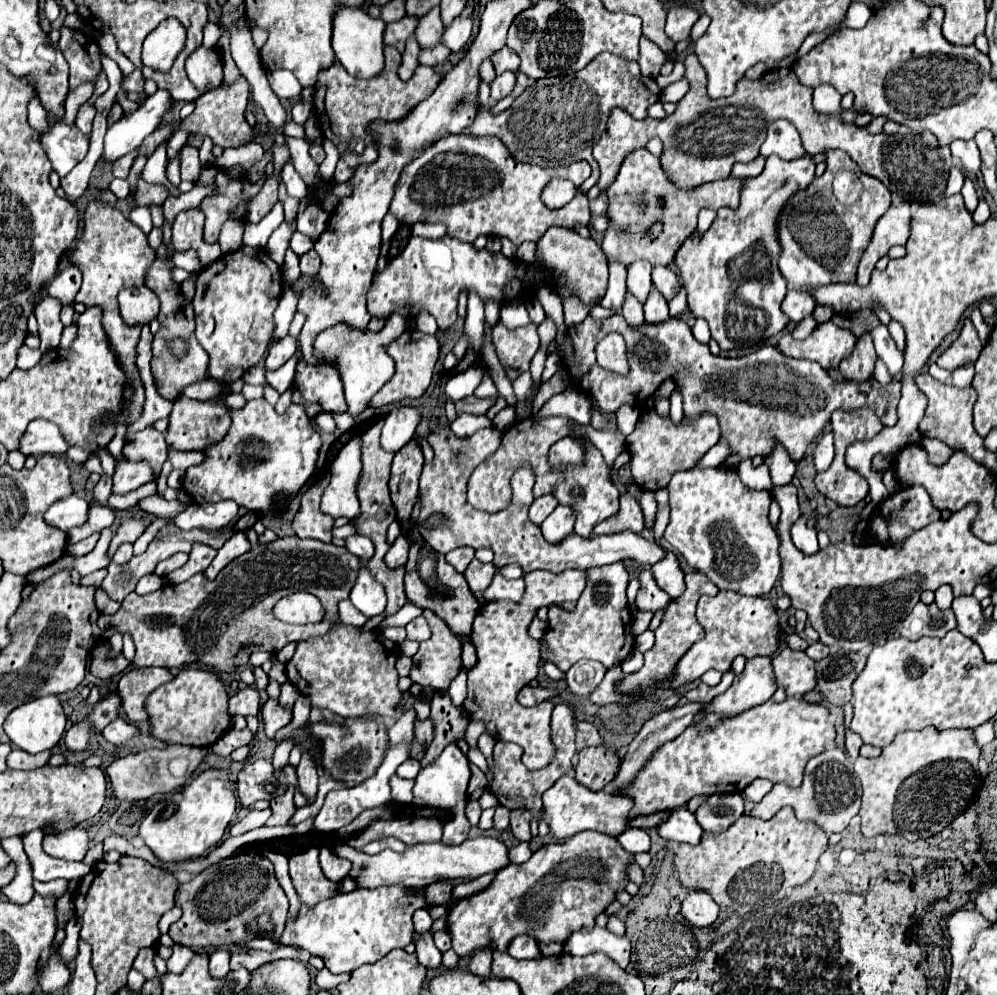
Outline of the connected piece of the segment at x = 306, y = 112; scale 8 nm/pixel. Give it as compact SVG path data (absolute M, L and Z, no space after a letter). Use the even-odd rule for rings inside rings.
M297 101L295 107L291 109L291 119L299 125L303 125L309 117L313 115L313 105L311 103L303 103L303 101Z

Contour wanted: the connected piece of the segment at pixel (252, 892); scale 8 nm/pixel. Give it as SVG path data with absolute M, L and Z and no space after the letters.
M257 851L227 857L195 875L189 883L179 885L175 905L183 909L183 917L171 925L169 937L195 949L231 949L251 939L265 939L263 933L249 931L249 923L261 915L267 915L273 923L273 933L281 935L289 917L289 899L275 877L275 867Z

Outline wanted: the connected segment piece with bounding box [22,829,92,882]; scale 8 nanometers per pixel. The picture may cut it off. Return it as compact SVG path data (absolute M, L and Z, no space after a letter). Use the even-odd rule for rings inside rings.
M33 830L22 837L24 850L30 859L33 878L38 881L51 881L51 879L81 879L89 873L92 867L85 863L69 863L63 859L49 857L42 848L44 833L42 830Z

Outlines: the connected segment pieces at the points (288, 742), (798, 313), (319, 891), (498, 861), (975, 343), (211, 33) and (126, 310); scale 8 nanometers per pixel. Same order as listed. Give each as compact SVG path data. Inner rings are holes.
M289 737L289 739L285 739L285 741L278 743L273 754L273 766L277 771L283 769L283 767L289 763L288 757L294 745L293 737Z
M791 289L787 291L785 299L783 299L783 313L793 321L793 323L799 323L803 321L807 315L811 315L815 309L815 301L811 297L811 293L807 291L797 291L797 289Z
M317 847L293 855L289 859L289 875L301 903L307 907L315 907L319 901L339 893L339 883L329 881L321 871Z
M477 837L467 839L461 845L445 845L445 843L421 843L409 847L405 853L395 853L391 849L381 851L377 855L367 855L357 851L349 845L337 845L333 851L339 857L345 857L353 863L351 877L357 881L359 887L381 887L381 885L405 885L405 887L425 887L443 879L475 879L487 873L497 873L507 867L509 849L501 839L495 837Z
M971 319L965 321L961 335L957 337L957 341L937 359L937 365L943 369L953 371L955 367L963 367L963 365L971 365L975 363L975 359L979 357L981 351L981 343L979 337L975 335L975 327L971 323Z
M207 23L205 27L205 37L203 37L203 47L207 49L215 49L219 41L219 25L215 23Z
M135 287L135 291L123 289L119 293L119 309L127 323L149 323L159 315L159 297L149 287Z

